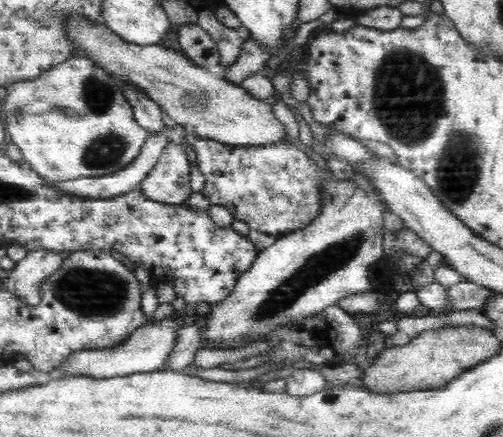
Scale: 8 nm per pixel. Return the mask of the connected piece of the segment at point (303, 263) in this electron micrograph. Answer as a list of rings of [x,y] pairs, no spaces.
[[[359,163],[351,165],[348,177],[334,177],[332,174],[318,177],[318,214],[309,225],[277,237],[272,245],[254,257],[248,269],[236,277],[232,291],[213,304],[204,319],[194,321],[179,331],[178,341],[167,361],[169,367],[184,369],[194,362],[194,355],[200,349],[238,349],[268,341],[276,330],[315,316],[336,304],[340,297],[369,290],[373,285],[370,280],[372,268],[386,255],[383,244],[387,232],[385,217],[392,211],[373,179],[359,167]]]

